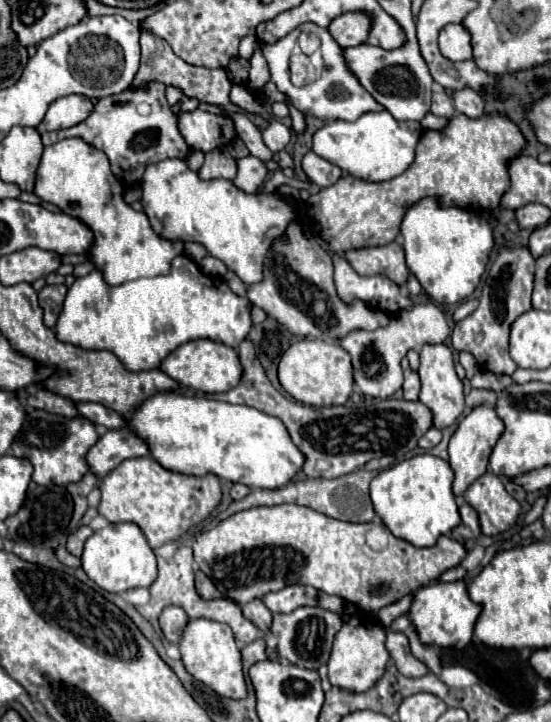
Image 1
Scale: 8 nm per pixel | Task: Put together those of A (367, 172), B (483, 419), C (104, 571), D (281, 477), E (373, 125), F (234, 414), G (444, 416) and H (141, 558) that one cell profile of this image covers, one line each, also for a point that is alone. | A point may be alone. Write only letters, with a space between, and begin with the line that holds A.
A E
B
C H
D F
G

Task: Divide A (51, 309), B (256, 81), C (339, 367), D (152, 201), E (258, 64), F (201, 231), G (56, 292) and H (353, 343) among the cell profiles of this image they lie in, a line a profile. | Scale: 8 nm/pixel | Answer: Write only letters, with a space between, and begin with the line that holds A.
A G
B E
C
D F
H

